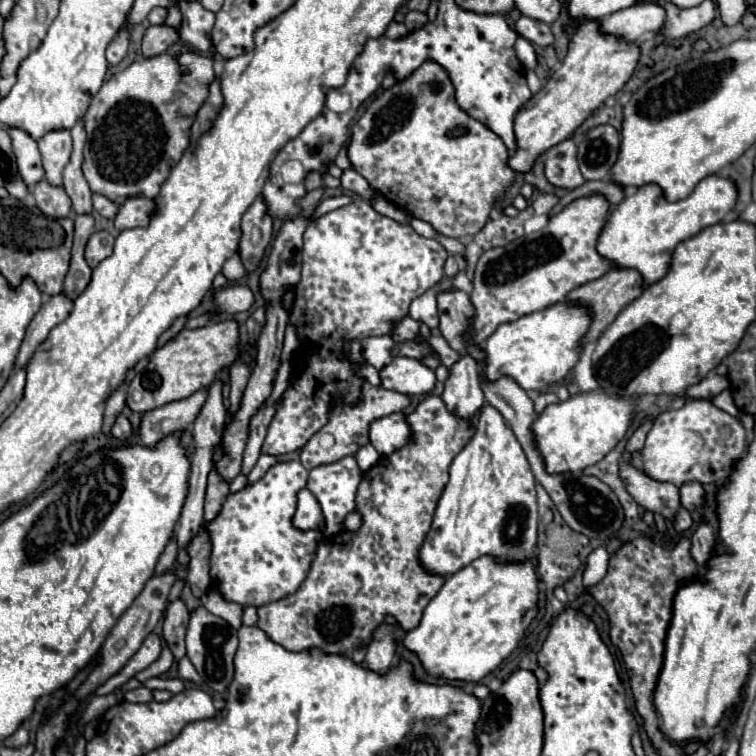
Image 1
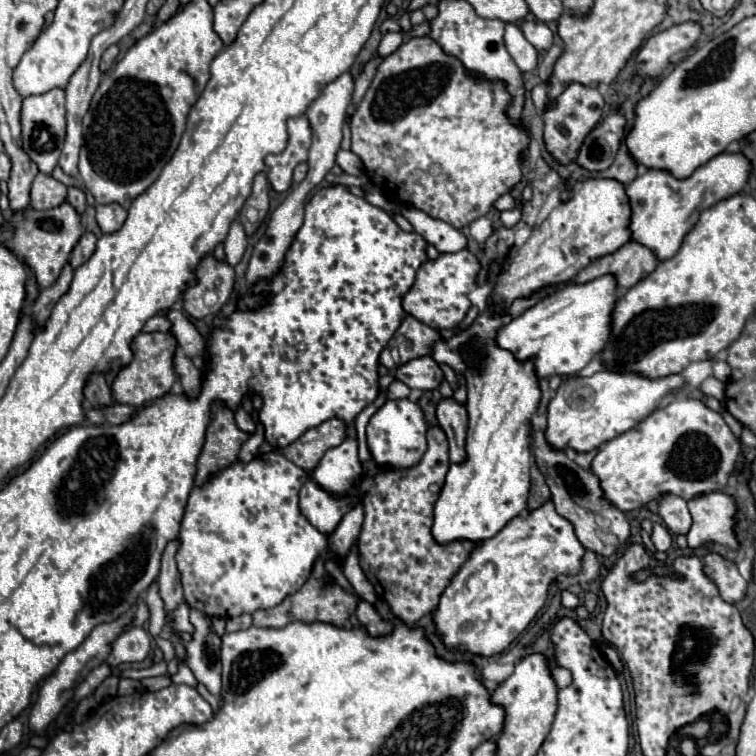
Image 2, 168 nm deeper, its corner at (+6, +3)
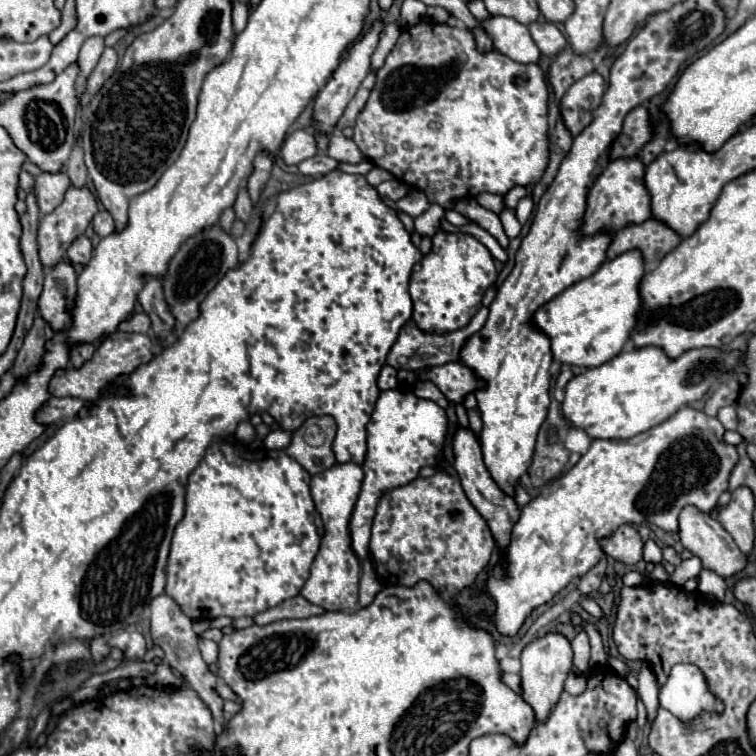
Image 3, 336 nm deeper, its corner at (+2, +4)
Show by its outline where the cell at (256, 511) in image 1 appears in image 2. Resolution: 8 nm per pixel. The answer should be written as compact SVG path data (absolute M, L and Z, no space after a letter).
M279 452L261 454L249 464L235 462L227 470L215 474L201 488L193 488L181 522L177 566L185 590L185 602L203 610L207 616L241 616L259 608L273 608L285 596L295 594L311 576L315 558L329 548L327 536L315 530L299 512L299 490L307 482L303 468L289 462Z

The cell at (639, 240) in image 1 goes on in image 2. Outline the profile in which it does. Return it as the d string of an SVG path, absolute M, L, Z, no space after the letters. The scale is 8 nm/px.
M719 154L707 164L699 166L685 180L677 180L663 170L647 170L627 186L627 198L631 206L631 240L649 248L659 262L671 258L679 250L683 236L691 230L691 226L695 226L701 210L741 192L747 184L749 170L751 164L743 154Z

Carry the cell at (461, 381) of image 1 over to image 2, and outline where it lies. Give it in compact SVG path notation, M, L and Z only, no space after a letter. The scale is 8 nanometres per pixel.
M443 398L437 404L437 420L449 438L451 462L463 462L463 442L467 432L467 408L455 398Z

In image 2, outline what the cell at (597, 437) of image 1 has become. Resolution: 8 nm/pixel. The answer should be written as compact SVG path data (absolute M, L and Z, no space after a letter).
M601 370L591 378L569 376L561 382L557 396L547 406L547 428L545 440L553 450L575 450L591 452L601 444L617 438L619 434L631 430L647 414L651 414L657 404L671 394L675 388L683 388L685 382L679 374L671 378L639 378L639 374L619 374L611 370Z

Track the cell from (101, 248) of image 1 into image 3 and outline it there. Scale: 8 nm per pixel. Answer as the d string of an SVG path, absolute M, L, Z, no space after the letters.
M81 235L81 237L77 237L77 239L71 243L71 247L67 249L67 257L69 257L71 263L83 263L83 265L85 265L85 263L91 259L91 251L93 251L91 241L89 241L85 235Z

